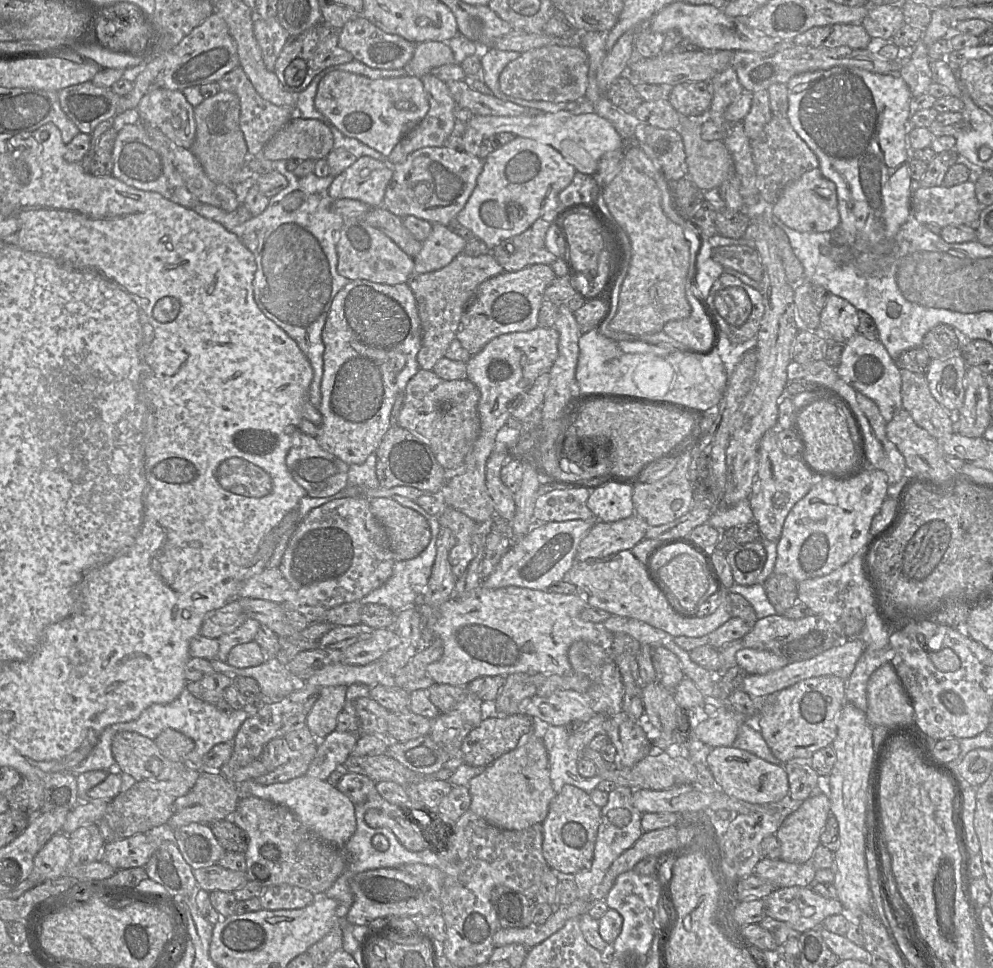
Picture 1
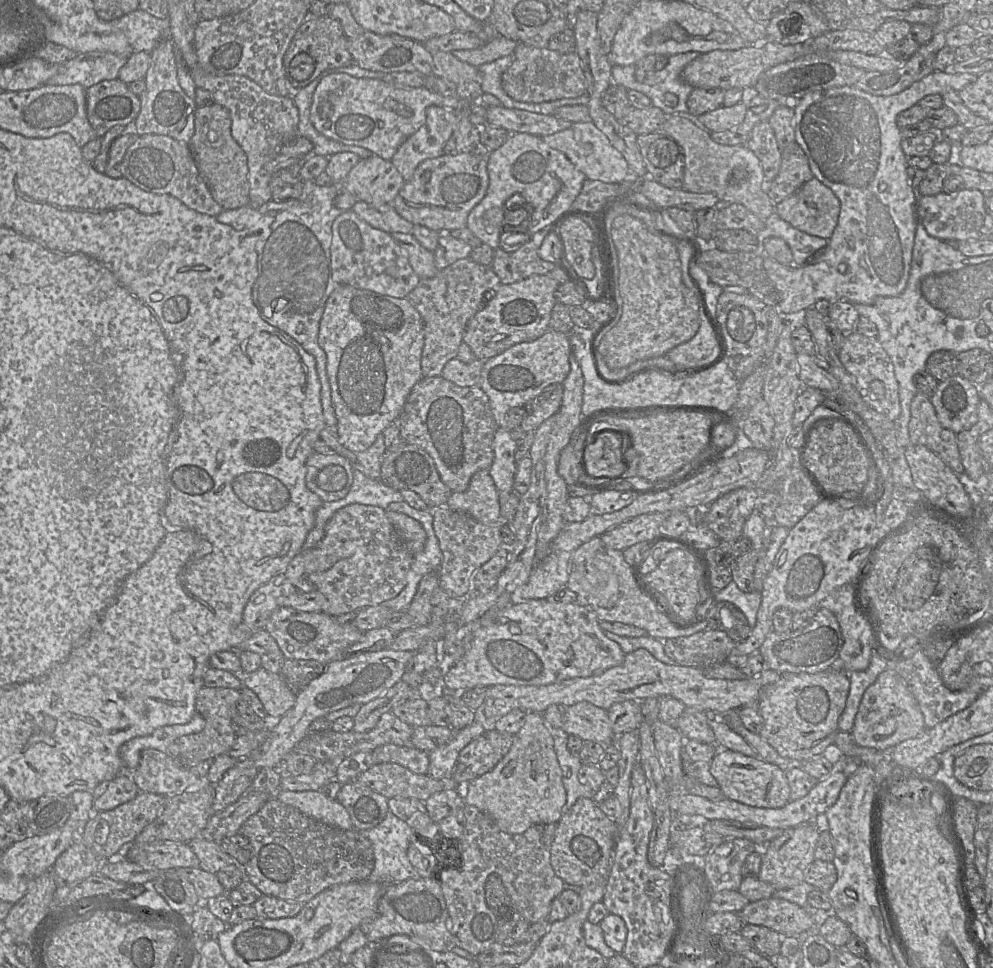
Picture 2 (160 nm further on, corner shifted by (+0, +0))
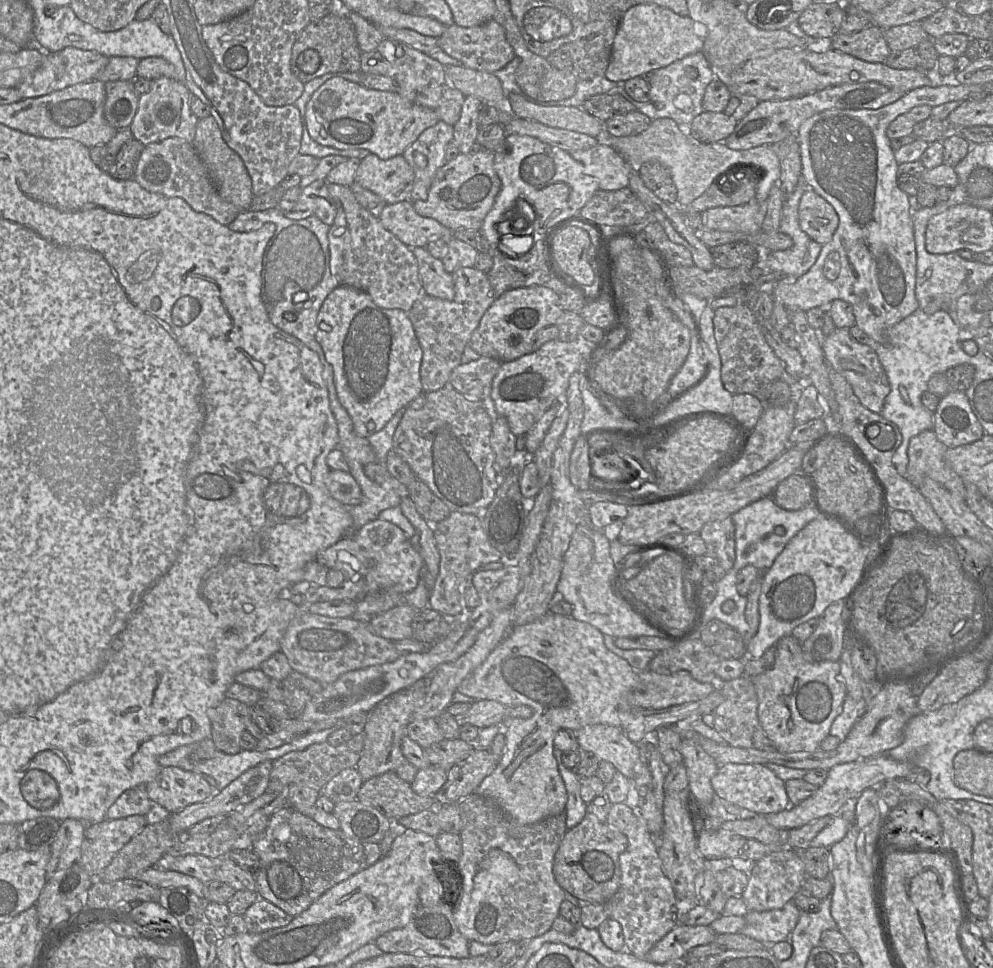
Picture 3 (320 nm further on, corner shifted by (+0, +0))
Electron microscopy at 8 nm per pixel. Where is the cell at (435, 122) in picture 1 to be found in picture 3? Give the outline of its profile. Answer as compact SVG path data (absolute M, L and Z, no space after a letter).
M439 120L425 129L402 153L414 171L410 200L426 200L436 172L447 161L445 150L453 140L454 127Z

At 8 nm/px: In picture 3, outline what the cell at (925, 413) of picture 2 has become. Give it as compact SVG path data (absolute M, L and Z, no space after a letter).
M933 429L912 437L905 477L916 487L921 485L924 478L931 478L947 489L954 499L965 501L965 484L949 464L947 450L948 447L937 438Z

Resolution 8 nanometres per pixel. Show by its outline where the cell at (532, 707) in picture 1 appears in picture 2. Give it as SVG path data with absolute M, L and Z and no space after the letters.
M579 702L567 708L561 729L568 735L608 746L616 741L608 712L590 702Z

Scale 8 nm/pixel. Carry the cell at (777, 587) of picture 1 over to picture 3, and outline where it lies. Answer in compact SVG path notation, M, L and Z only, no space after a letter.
M792 635L782 637L775 644L776 659L772 668L765 673L750 677L758 697L758 719L767 737L773 741L782 753L808 752L819 750L822 741L830 735L834 720L843 710L847 690L840 673L839 661L807 661L801 649L801 643Z

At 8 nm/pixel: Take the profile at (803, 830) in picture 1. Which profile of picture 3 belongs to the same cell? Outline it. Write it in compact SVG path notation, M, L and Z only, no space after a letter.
M789 847L771 853L755 863L741 897L748 912L781 909L788 901L793 900L794 896L801 890L805 878L806 873L800 851Z

